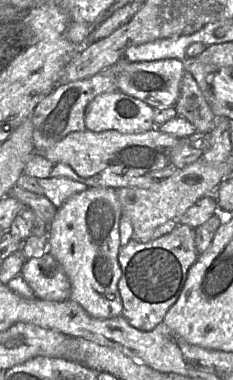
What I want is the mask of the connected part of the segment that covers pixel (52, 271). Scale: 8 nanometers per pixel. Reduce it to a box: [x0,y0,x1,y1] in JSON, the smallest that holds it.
[20,251,70,302]

